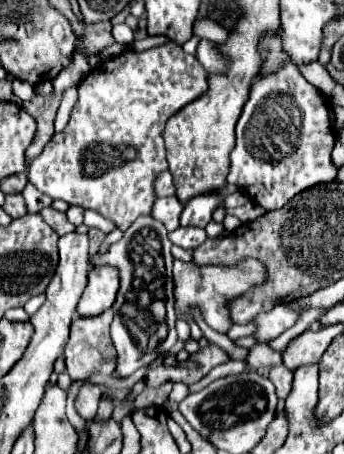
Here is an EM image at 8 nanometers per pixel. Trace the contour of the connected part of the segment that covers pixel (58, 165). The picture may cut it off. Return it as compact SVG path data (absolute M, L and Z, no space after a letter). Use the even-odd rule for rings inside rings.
M173 41L147 51L127 49L119 57L99 63L79 83L79 99L71 109L67 127L61 133L55 133L43 153L31 163L27 173L29 181L45 195L63 199L69 205L93 209L105 219L111 219L117 229L125 231L135 217L149 215L155 199L153 181L157 173L167 169L165 145L161 139L165 121L187 103L201 97L209 89L207 79L209 73L203 65Z

